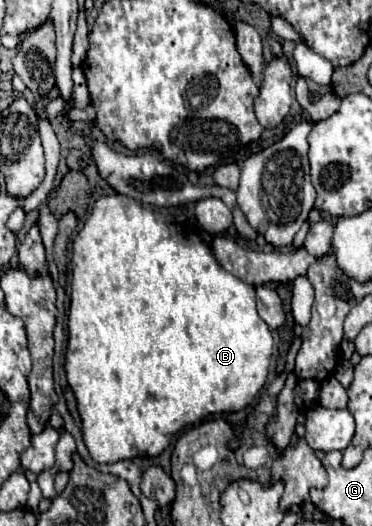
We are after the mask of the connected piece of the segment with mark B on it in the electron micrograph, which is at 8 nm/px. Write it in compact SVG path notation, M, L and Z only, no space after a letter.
M112 194L96 200L90 218L72 240L72 282L70 282L72 294L70 294L70 312L68 312L68 346L66 346L64 370L66 370L68 384L74 390L78 402L86 448L90 456L100 464L112 464L118 460L144 458L144 456L158 456L170 446L170 442L176 436L180 436L192 426L202 424L206 418L244 410L258 396L258 392L264 388L268 380L274 338L268 324L256 312L256 288L226 272L214 258L210 244L206 244L200 234L192 234L190 228L178 232L174 228L180 228L180 224L172 224L172 232L170 232L170 222L158 210L144 208L128 196Z

